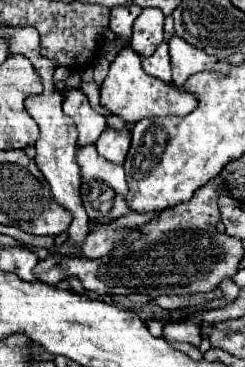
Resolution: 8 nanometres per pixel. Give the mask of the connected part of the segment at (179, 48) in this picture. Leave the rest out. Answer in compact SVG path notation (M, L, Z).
M171 35L169 39L169 55L171 55L171 69L173 69L173 83L183 87L189 75L199 71L229 71L229 63L207 55L205 51L185 43L179 35Z

